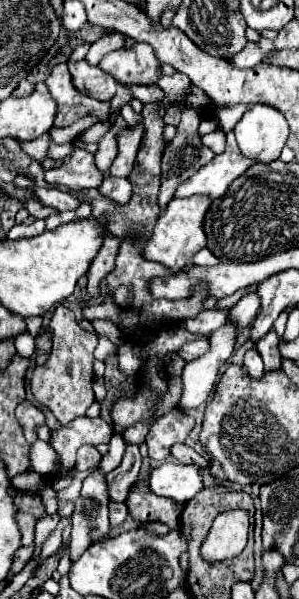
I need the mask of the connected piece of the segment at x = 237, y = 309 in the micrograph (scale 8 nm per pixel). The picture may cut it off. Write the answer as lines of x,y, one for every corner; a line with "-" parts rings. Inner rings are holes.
246,294
234,304
234,310
230,310
230,320
238,324
238,334
242,334
252,324
258,310
260,310
260,300
254,294

